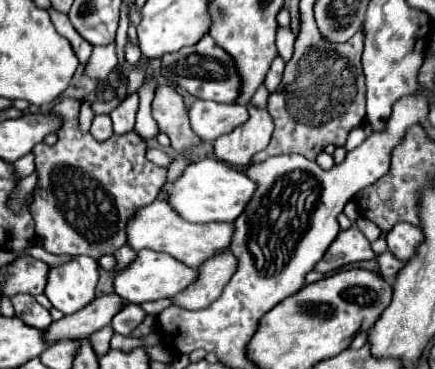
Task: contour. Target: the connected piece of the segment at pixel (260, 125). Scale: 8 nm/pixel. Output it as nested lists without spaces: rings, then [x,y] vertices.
[[[247,104],[249,120],[237,126],[233,132],[215,140],[215,156],[231,166],[249,164],[251,156],[269,144],[273,134],[273,118],[267,110]]]

